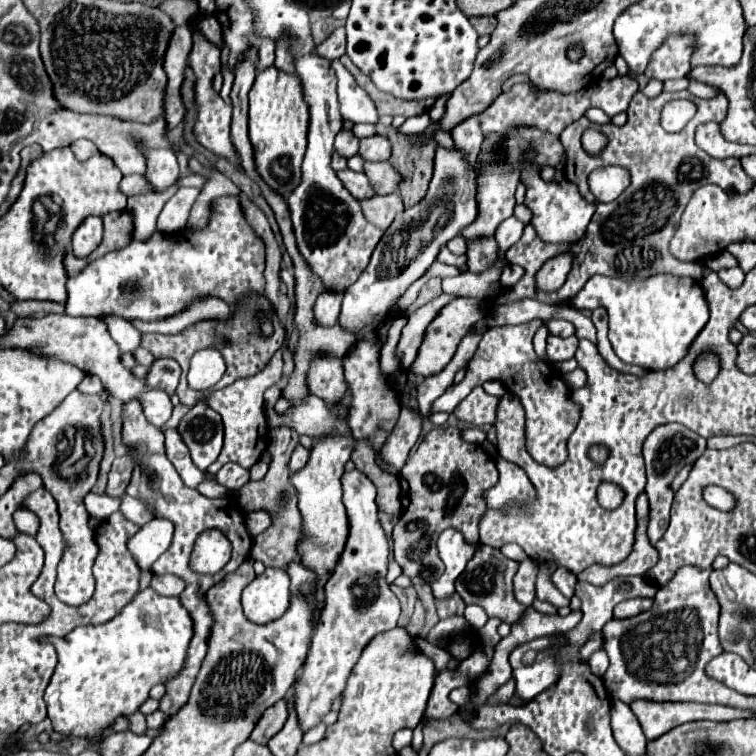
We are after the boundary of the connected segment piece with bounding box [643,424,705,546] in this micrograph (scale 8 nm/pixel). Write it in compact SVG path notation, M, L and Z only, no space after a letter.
M663 424L647 436L647 440L643 444L643 456L645 456L645 466L647 466L645 494L649 496L647 536L649 536L649 542L653 546L659 538L662 538L667 526L669 526L669 510L671 510L671 502L673 502L673 496L675 496L671 482L675 480L677 472L685 464L695 462L703 452L705 452L705 440L699 434L695 434L693 430L687 430L681 424Z

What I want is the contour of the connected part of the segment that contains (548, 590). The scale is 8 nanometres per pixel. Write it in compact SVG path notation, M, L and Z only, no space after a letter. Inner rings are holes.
M543 564L539 574L537 574L537 598L545 600L545 602L551 602L553 606L567 606L567 604L563 604L563 602L567 602L565 596L551 582L549 564Z

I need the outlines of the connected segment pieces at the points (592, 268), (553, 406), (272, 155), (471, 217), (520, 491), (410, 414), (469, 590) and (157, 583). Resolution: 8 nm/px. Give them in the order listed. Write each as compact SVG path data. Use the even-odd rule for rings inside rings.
M687 90L681 92L661 92L655 98L647 98L643 92L637 92L635 98L631 100L631 106L627 110L627 124L621 128L603 128L597 126L601 132L607 134L609 144L599 156L589 156L581 148L581 134L583 130L591 128L591 122L583 116L571 126L567 126L561 132L561 142L567 150L567 164L565 164L565 174L571 178L573 184L579 186L581 194L597 206L591 222L593 222L593 234L587 234L583 240L573 242L573 244L547 244L543 242L535 228L531 224L525 226L525 232L517 244L513 244L507 250L507 262L509 264L521 264L525 268L525 276L515 284L513 288L505 290L489 302L511 302L511 298L539 298L541 302L563 302L571 300L593 274L603 274L611 278L621 278L621 280L645 280L653 274L673 274L673 276L689 276L693 280L703 278L705 266L701 262L681 262L669 252L669 240L675 234L679 226L679 218L693 196L693 192L703 186L703 184L717 184L723 186L727 194L743 194L749 192L755 182L751 176L745 174L741 160L739 158L727 158L727 160L717 160L711 158L707 152L703 152L695 144L695 128L701 122L721 122L727 116L727 98L725 94L719 94L713 100L703 100L693 96ZM673 98L685 98L691 100L699 106L699 116L695 116L679 134L667 134L661 124L659 124L659 112L665 106L665 102ZM599 166L623 166L631 174L631 184L629 188L613 202L603 204L597 202L595 196L591 194L587 186L587 176L599 168ZM569 252L573 254L573 268L569 272L569 278L557 292L543 292L535 284L535 274L537 270L545 264L545 260Z
M531 320L519 325L494 326L479 342L475 356L471 358L465 378L459 384L453 384L445 390L441 398L435 400L433 412L453 412L455 406L475 388L487 380L499 380L505 388L519 398L527 412L527 448L539 464L559 466L567 460L567 438L573 434L581 406L573 402L571 390L563 380L563 374L555 366L541 360L533 350L533 334L543 322Z
M269 66L257 72L255 84L249 92L249 138L255 148L257 170L263 180L279 190L279 194L291 194L301 182L301 162L307 146L309 130L309 104L303 96L303 84L299 76L287 74Z
M437 146L433 164L433 178L425 198L419 204L403 210L393 220L393 224L385 230L383 238L379 240L369 266L363 270L359 280L345 290L339 314L339 326L343 330L357 334L365 326L369 326L377 314L389 312L397 298L429 270L429 266L437 260L439 250L449 240L459 236L463 228L475 222L479 214L475 186L477 164L473 166L467 160L463 160L463 152L457 146L453 146L451 150Z
M497 456L497 470L499 482L485 494L489 508L503 508L513 500L523 502L527 498L535 498L533 484L517 464L511 464Z
M403 406L399 422L391 432L391 438L387 438L387 446L383 446L383 458L387 458L397 470L403 468L409 456L409 450L419 440L421 424L423 424L423 416Z
M481 544L473 558L467 562L467 568L463 570L463 574L457 578L455 582L455 588L457 588L457 594L465 600L465 604L479 604L481 608L485 608L485 612L489 616L495 616L499 618L501 622L507 622L507 624L519 624L525 616L525 610L527 606L519 604L513 596L513 576L517 572L517 562L503 556L499 548L491 548L491 546L485 546Z
M155 574L151 580L151 588L157 590L163 596L179 596L185 590L185 580L181 580L179 576L159 576Z

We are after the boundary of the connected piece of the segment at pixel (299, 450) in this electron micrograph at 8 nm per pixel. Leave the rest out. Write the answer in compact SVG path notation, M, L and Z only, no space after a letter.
M299 444L299 446L293 450L293 456L291 456L291 460L289 460L289 470L291 470L291 474L299 472L299 470L307 464L307 460L309 460L309 452Z

